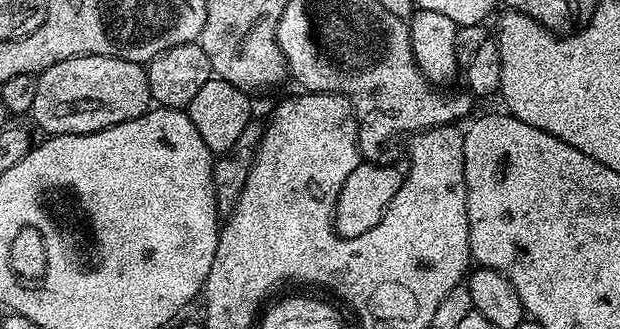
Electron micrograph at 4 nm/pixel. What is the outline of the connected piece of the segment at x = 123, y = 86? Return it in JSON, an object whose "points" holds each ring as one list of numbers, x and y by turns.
{"points":[[73,56,37,73,32,119,46,134,99,132,150,111,150,87,143,65,111,56]]}

